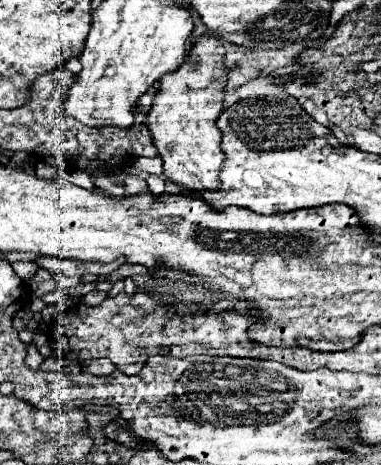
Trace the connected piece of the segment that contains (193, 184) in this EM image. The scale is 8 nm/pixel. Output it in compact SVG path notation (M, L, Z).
M204 34L188 52L182 66L174 74L166 74L160 80L158 94L146 116L146 126L154 138L154 144L164 160L164 176L192 192L216 190L220 180L220 166L224 162L224 152L220 150L222 134L216 126L216 118L224 104L226 86L226 66L224 66L224 46L218 38Z

